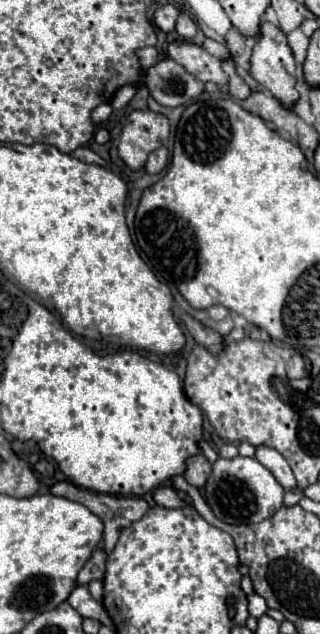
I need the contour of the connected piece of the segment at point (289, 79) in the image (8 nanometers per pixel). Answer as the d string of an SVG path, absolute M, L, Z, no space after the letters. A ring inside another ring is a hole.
M268 21L262 23L260 27L260 37L256 41L256 47L252 51L252 63L250 63L250 73L252 77L264 87L268 89L284 109L292 109L298 99L300 99L300 93L296 89L296 67L294 67L294 57L292 57L292 51L286 43L286 35L276 29L274 25L270 25Z

